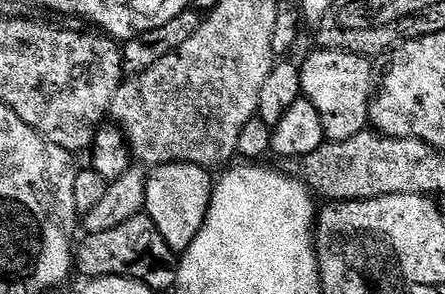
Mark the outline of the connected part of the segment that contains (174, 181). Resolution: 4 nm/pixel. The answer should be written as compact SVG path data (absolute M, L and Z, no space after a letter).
M194 163L157 165L146 178L145 213L160 230L171 253L181 254L190 248L203 228L213 196L215 179L213 173Z

